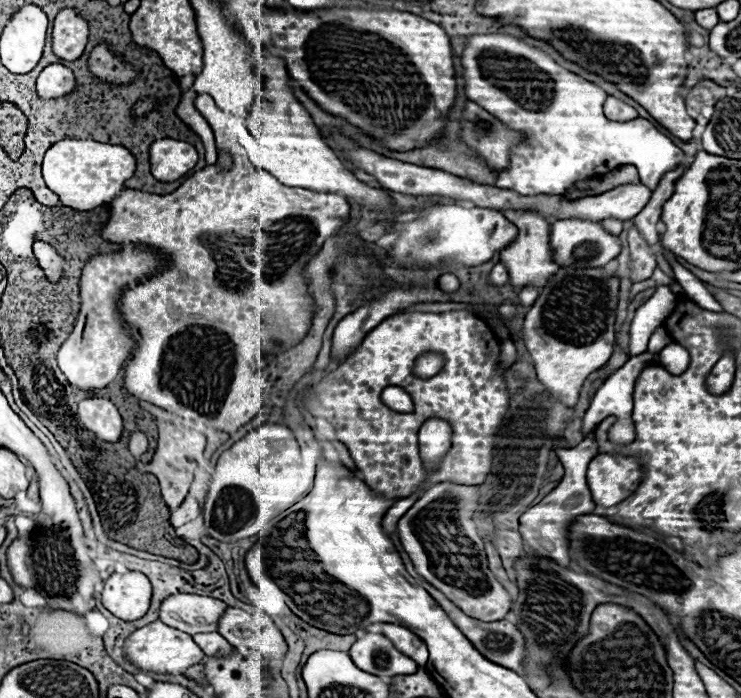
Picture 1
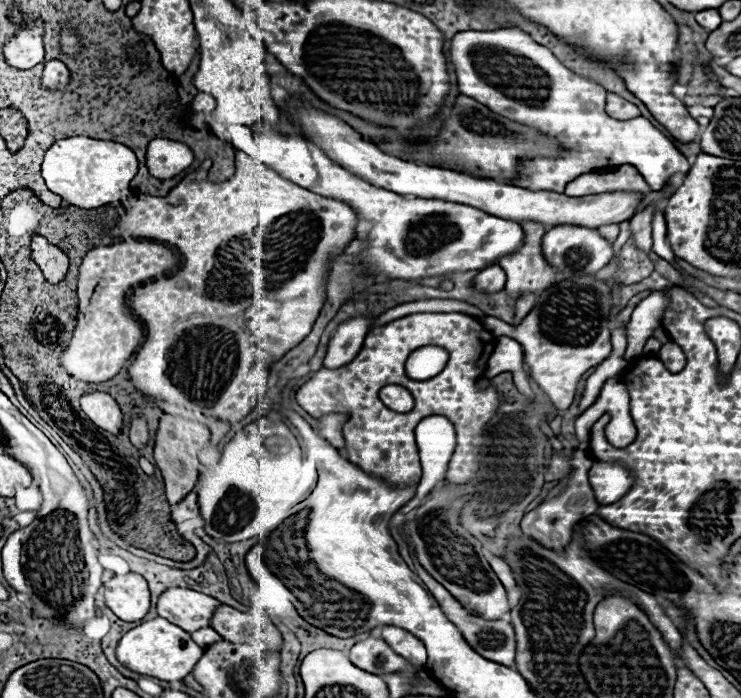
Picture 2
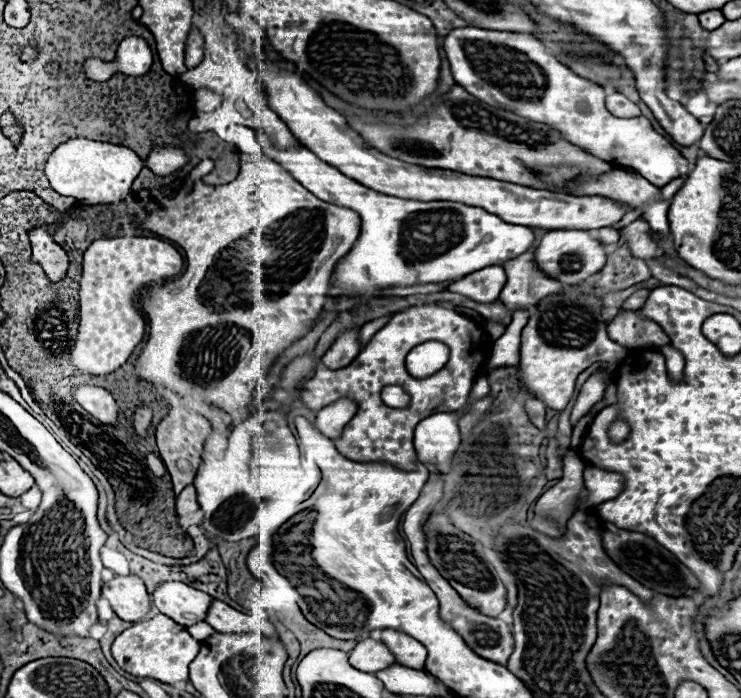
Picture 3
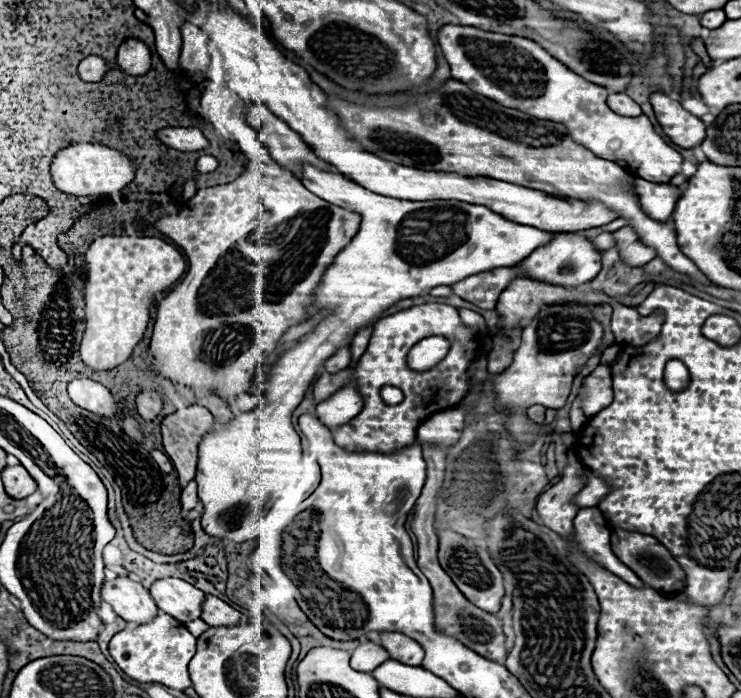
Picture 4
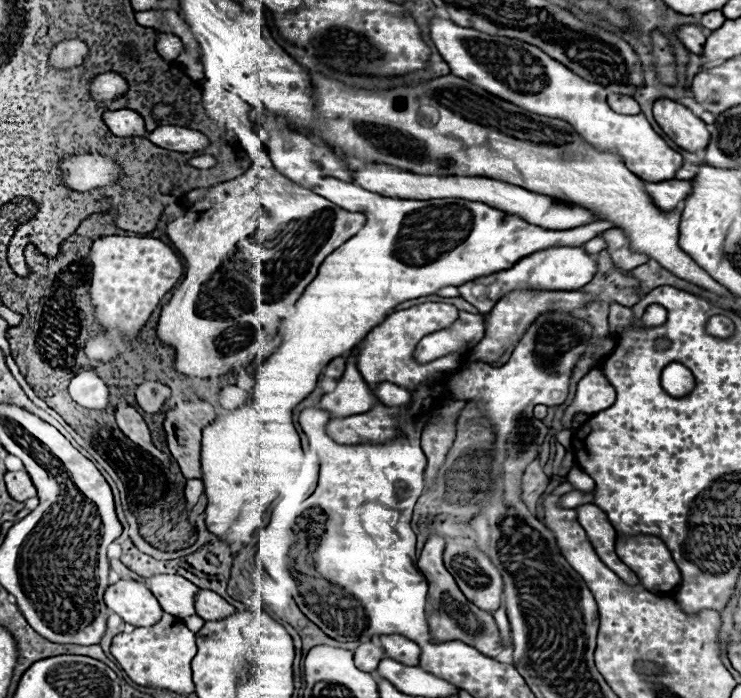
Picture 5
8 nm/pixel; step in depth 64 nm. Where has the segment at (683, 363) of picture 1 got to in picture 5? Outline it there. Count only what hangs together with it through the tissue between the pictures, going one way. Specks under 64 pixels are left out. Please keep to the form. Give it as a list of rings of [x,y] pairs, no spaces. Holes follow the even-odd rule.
[[[672,362],[662,370],[662,388],[666,392],[670,392],[672,396],[688,394],[688,390],[692,390],[692,386],[694,386],[692,372],[684,364]]]

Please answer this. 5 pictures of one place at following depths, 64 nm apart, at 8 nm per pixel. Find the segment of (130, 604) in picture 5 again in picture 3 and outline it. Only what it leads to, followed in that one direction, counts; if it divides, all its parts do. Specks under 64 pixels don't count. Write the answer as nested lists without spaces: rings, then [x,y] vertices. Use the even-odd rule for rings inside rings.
[[[134,574],[116,576],[104,582],[102,596],[110,602],[110,608],[118,614],[118,618],[128,622],[140,622],[152,608],[152,600],[142,578]]]

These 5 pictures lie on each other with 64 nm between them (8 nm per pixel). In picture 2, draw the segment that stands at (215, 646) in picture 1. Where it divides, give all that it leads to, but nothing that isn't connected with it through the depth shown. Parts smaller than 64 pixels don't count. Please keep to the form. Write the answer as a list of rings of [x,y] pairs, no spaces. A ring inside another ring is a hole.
[[[204,628],[204,630],[196,630],[196,632],[192,632],[192,640],[194,640],[200,648],[210,648],[212,644],[220,642],[222,636],[216,634],[216,630],[212,630],[212,628]]]

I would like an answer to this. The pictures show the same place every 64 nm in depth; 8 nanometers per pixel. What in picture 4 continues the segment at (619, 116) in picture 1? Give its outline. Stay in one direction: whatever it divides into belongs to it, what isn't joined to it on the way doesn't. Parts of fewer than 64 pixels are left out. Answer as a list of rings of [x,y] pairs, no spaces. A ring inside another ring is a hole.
[[[622,92],[610,94],[610,96],[608,96],[608,106],[610,106],[616,114],[620,114],[620,116],[640,116],[640,114],[642,114],[640,106],[638,106],[634,100],[630,100],[626,94],[622,94]]]

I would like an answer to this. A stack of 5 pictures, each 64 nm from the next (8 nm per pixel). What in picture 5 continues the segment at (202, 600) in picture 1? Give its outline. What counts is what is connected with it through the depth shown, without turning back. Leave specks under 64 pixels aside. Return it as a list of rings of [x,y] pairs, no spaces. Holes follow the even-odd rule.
[[[158,574],[152,576],[152,582],[148,580],[148,588],[166,614],[176,618],[188,618],[196,614],[194,598],[200,590],[186,578],[180,578],[178,574]]]

